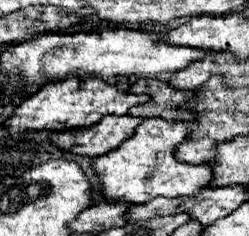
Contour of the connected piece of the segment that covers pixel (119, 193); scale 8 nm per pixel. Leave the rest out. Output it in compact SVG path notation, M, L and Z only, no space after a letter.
M147 117L135 133L119 145L119 149L109 151L95 159L93 167L101 177L101 191L109 201L127 203L147 203L155 197L179 197L195 195L211 185L211 163L193 165L175 159L175 147L181 145L191 131L195 121L167 121L161 117Z

